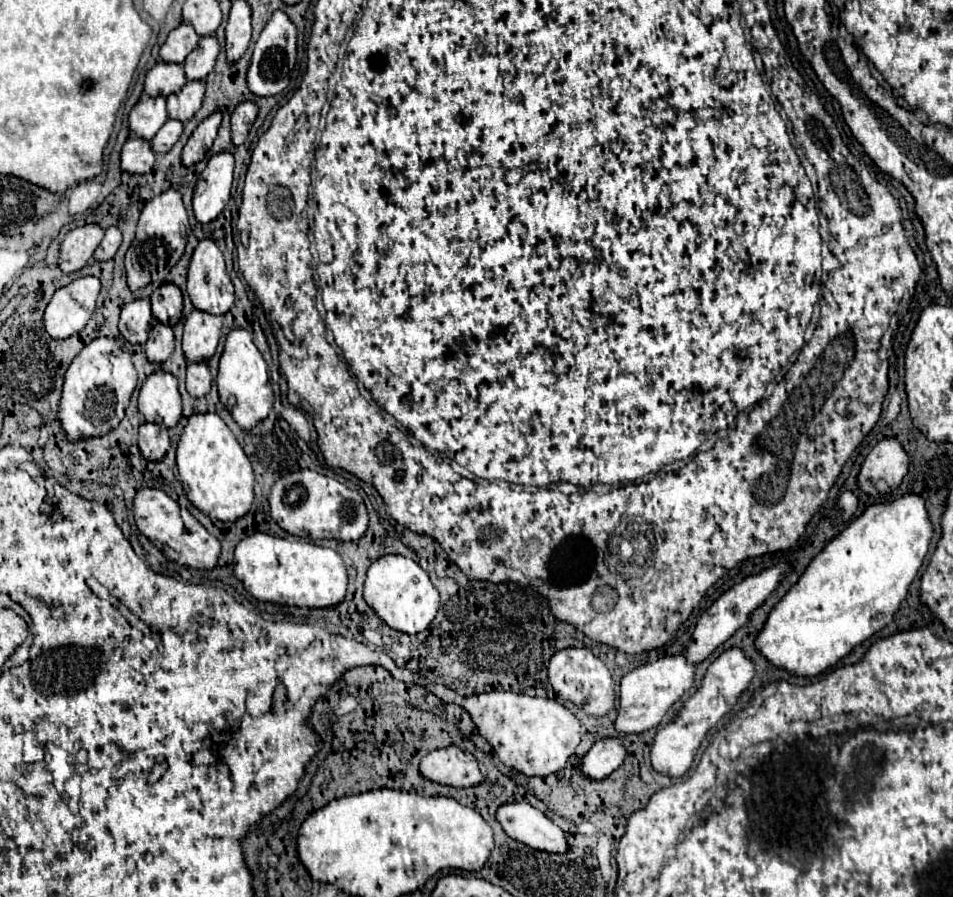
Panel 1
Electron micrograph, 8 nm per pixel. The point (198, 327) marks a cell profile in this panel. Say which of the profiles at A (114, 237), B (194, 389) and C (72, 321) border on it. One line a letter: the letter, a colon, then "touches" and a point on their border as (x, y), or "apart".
A: apart
B: touches (197, 361)
C: apart

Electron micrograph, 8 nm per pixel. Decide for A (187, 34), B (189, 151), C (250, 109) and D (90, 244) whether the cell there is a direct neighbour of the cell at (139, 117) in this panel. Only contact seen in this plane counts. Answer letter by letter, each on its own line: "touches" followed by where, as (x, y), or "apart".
A: apart
B: apart
C: apart
D: apart

